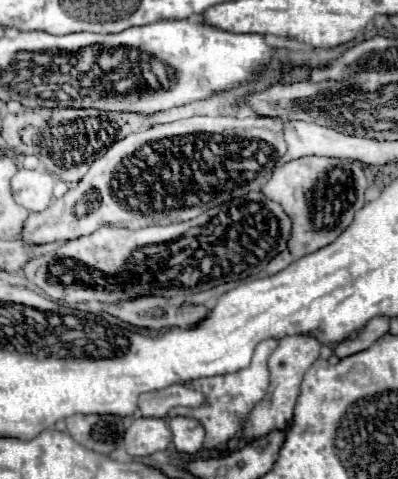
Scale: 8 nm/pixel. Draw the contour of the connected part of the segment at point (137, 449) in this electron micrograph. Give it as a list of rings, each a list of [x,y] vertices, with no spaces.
[[[136,418],[124,434],[124,448],[130,456],[150,456],[158,450],[166,450],[172,442],[172,432],[166,420]]]

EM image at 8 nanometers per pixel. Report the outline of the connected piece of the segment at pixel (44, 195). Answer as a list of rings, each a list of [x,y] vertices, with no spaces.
[[[20,168],[12,178],[14,200],[30,212],[40,212],[48,208],[52,200],[52,188],[54,188],[54,174],[50,172]]]

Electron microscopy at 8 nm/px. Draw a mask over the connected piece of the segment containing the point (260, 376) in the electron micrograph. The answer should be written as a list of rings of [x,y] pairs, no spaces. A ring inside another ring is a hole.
[[[264,340],[256,346],[252,364],[240,372],[234,372],[230,376],[218,376],[218,378],[204,378],[204,380],[192,380],[184,382],[188,388],[198,388],[204,394],[204,404],[200,408],[172,408],[170,418],[174,416],[190,416],[196,418],[206,428],[206,448],[216,448],[224,442],[228,442],[240,430],[242,422],[248,418],[250,410],[266,396],[270,386],[270,372],[268,372],[268,356],[276,350],[278,340]]]

